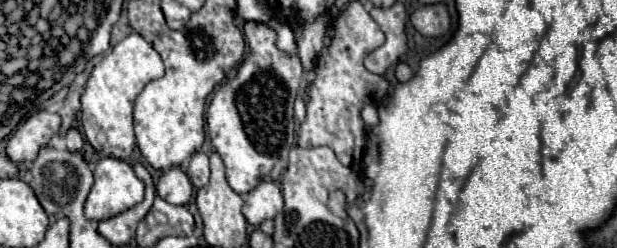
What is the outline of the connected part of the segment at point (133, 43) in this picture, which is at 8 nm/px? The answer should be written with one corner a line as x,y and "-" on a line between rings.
131,33
119,45
103,57
103,61
93,69
85,91
81,95
81,115
83,115
83,133
97,153
103,157
129,159
135,149
133,133
133,103
143,87
163,75
163,61
159,53
139,35

